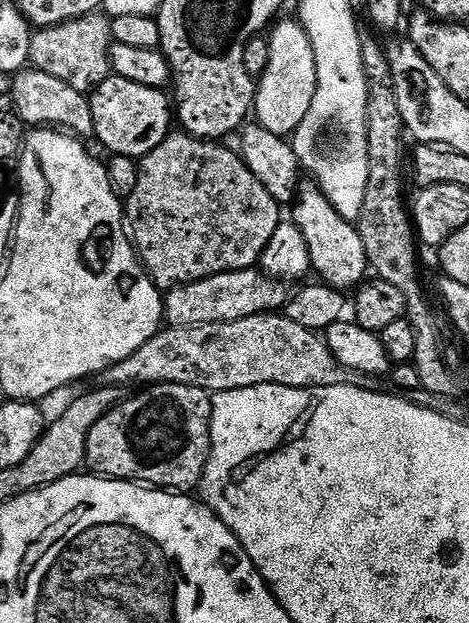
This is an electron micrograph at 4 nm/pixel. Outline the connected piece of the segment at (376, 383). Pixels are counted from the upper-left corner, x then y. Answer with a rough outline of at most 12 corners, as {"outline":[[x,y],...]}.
{"outline":[[279,312],[169,326],[110,386],[384,393]]}

